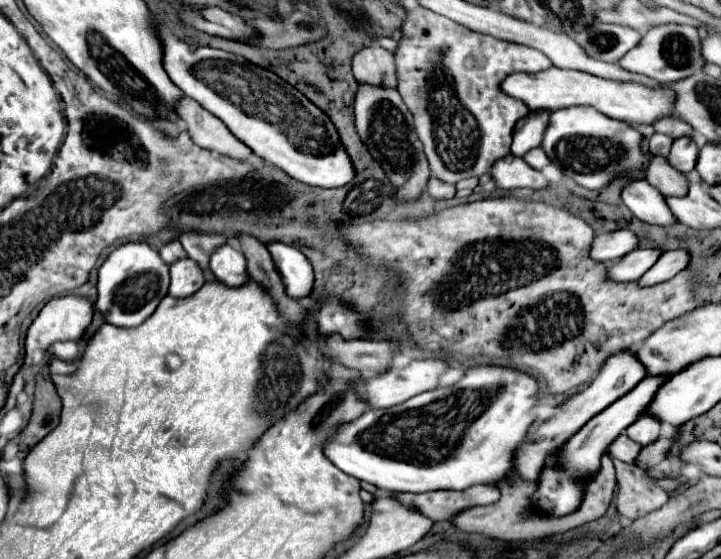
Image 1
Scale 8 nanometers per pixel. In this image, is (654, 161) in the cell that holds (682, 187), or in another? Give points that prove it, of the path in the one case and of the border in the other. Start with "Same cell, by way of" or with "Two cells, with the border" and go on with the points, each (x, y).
Same cell, by way of (665, 179)

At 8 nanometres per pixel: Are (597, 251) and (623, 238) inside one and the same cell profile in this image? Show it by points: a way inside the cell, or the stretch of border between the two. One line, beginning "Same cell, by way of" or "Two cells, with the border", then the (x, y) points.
Same cell, by way of (612, 251)

